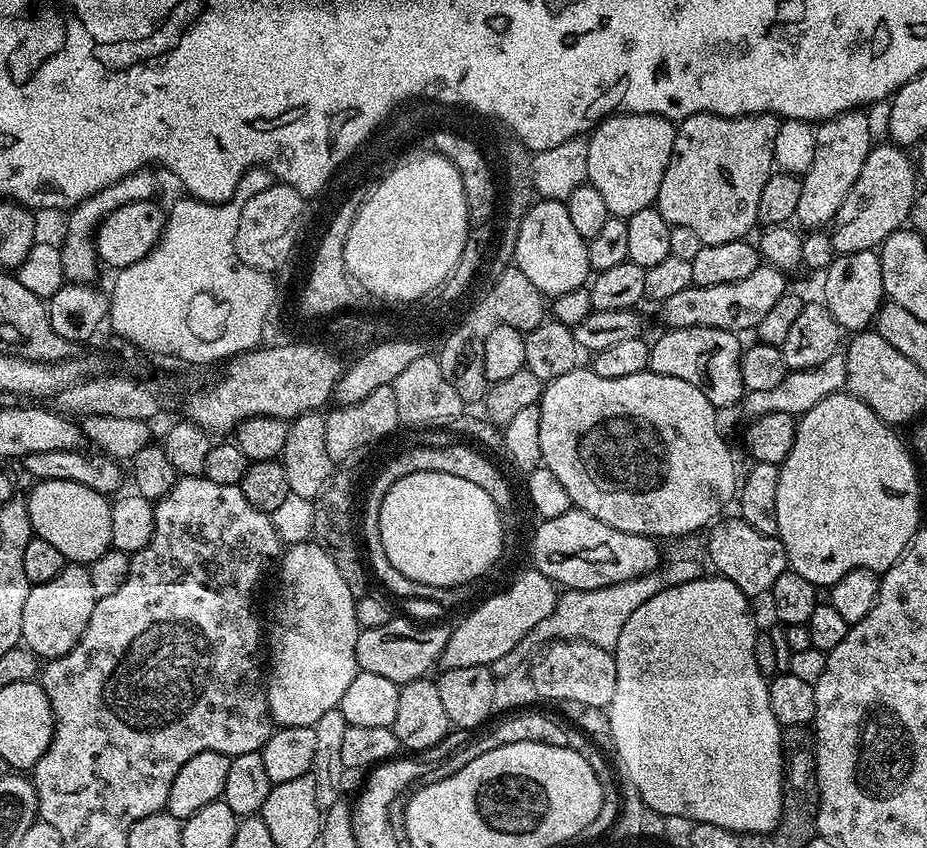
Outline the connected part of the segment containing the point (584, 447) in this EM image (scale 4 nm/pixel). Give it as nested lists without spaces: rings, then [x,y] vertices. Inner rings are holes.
[[[580,366],[575,372],[562,374],[562,378],[547,381],[544,384],[544,393],[540,396],[538,407],[540,409],[538,442],[543,467],[549,468],[554,474],[554,478],[558,478],[558,482],[562,482],[562,486],[566,486],[566,492],[570,494],[575,507],[606,522],[606,526],[614,526],[614,530],[653,538],[688,536],[691,532],[698,531],[699,528],[707,529],[721,515],[719,512],[731,500],[733,503],[734,497],[737,495],[738,472],[736,476],[736,464],[732,461],[732,452],[728,449],[728,444],[724,441],[719,426],[716,425],[718,410],[710,402],[710,398],[706,398],[706,394],[702,394],[702,390],[698,390],[696,386],[690,386],[690,382],[682,382],[682,378],[663,376],[651,370],[629,374],[626,378],[598,378],[598,374],[594,374],[587,367]]]

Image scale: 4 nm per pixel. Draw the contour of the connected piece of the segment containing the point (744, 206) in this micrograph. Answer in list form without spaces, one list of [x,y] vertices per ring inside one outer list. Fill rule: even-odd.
[[[699,112],[693,116],[687,116],[685,120],[676,124],[674,134],[674,150],[670,154],[670,162],[666,166],[666,174],[662,174],[662,186],[658,190],[658,198],[655,208],[666,218],[666,222],[672,226],[686,226],[693,234],[698,234],[701,245],[721,244],[722,242],[734,242],[743,240],[749,235],[752,227],[757,227],[758,202],[762,198],[762,190],[774,171],[774,140],[778,134],[781,121],[777,117],[767,114],[762,116],[715,116],[712,112]]]

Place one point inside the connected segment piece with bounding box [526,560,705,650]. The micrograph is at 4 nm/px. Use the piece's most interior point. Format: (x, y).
(597, 616)

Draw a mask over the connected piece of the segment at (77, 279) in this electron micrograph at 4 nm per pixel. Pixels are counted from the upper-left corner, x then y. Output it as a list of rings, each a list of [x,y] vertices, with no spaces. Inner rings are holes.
[[[141,170],[98,190],[90,198],[86,198],[81,204],[71,209],[68,220],[68,229],[64,232],[64,244],[59,245],[62,254],[62,266],[60,267],[63,279],[73,284],[83,284],[85,286],[93,283],[92,279],[99,274],[102,269],[102,261],[96,253],[96,230],[101,222],[108,217],[108,213],[118,210],[118,206],[126,206],[130,202],[139,200],[151,200],[157,194],[156,180],[151,176],[151,171]]]

